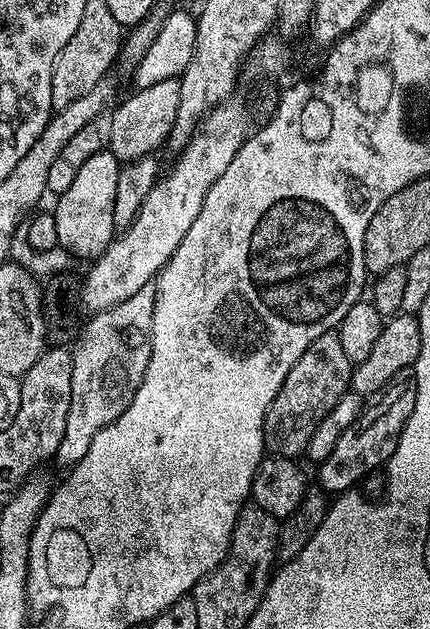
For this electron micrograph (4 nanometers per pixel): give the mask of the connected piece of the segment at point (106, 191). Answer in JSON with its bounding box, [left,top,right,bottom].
[52,150,120,262]

